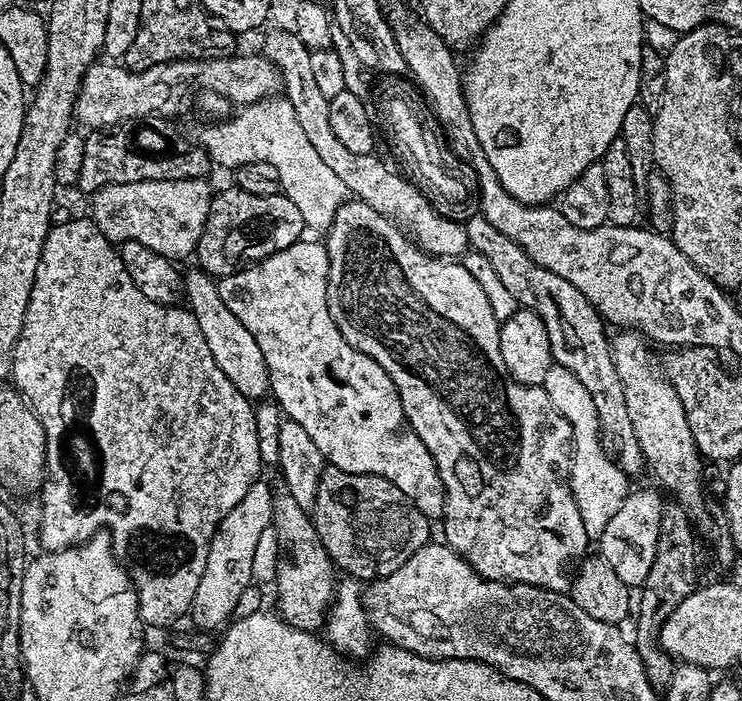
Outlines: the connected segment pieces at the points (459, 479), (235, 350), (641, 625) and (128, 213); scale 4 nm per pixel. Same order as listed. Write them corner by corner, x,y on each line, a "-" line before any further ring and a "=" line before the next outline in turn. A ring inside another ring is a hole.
352,198
342,205
338,214
334,214
334,222
326,229
326,236
328,236
328,240
326,239
328,250
326,302
330,310
330,318
334,318
342,338
346,338
346,342
350,342
354,350
374,358
374,362
378,362
378,366
382,366
382,370
390,374
390,382
398,390
398,398
402,402
406,423
412,427
414,434
418,434
418,438
422,438
426,450
430,450
444,487
443,543
453,548
478,575
488,580
529,584
546,590
567,593
570,588
570,569
574,562
579,561
589,551
587,548
590,544
586,526
582,526
582,514
578,514
578,506
574,502
574,494
568,481
568,475
572,469
572,427
570,422
566,422
566,418
562,418
554,402
550,402
542,386
520,384
506,370
506,362
502,362
500,349
501,321
498,316
496,320
496,312
492,309
492,300
488,297
487,290
476,281
476,276
470,269
463,268
460,262
449,262
444,258
429,256
389,217
374,210
362,200
=
185,271
184,295
187,307
198,322
198,330
202,330
202,338
206,338
206,346
210,346
210,354
214,354
214,362
218,362
218,370
230,378
234,390
247,400
259,402
269,395
268,371
266,358
262,358
262,350
258,350
258,342
254,342
254,334
234,318
234,314
222,302
222,294
216,289
217,281
207,272
-
188,300
188,301
187,301
=
675,502
665,503
660,519
660,533
658,534
658,550
654,554
654,566
650,566
650,574
646,574
642,587
639,589
638,608
640,614
634,624
634,632
648,632
660,630
666,618
670,618
672,611
677,608
686,597
695,592
698,587
696,581
696,536
692,533
693,521
682,510
682,506
=
201,178
102,186
102,190
91,193
90,218
114,246
133,240
176,262
179,261
179,256
191,257
202,238
214,195
213,189
208,189
208,182

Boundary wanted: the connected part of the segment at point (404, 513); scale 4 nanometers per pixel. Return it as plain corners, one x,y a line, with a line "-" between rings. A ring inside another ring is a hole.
325,466
318,478
318,494
314,498
314,506
310,510
313,526
319,545
341,573
360,582
371,582
381,576
389,576
414,554
429,543
429,517
424,516
412,505
412,500
398,490
384,476
370,474
354,474
341,468

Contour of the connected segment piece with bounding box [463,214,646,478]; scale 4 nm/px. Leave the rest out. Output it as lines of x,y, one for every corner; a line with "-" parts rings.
469,215
463,221
463,226
471,251
488,259
493,274
500,279
501,286
517,300
515,303
542,318
542,326
546,326
546,334
550,338
553,361
570,370
570,374
574,374
574,378
586,386
594,402
594,410
598,410
604,449
627,476
636,478
640,471
645,471
644,455
638,446
638,438
634,438
634,426
630,426
626,390
622,390
622,378
618,378
618,370
614,366
610,336
604,333
606,324
596,307
565,278
538,266
516,242
502,234
482,215

